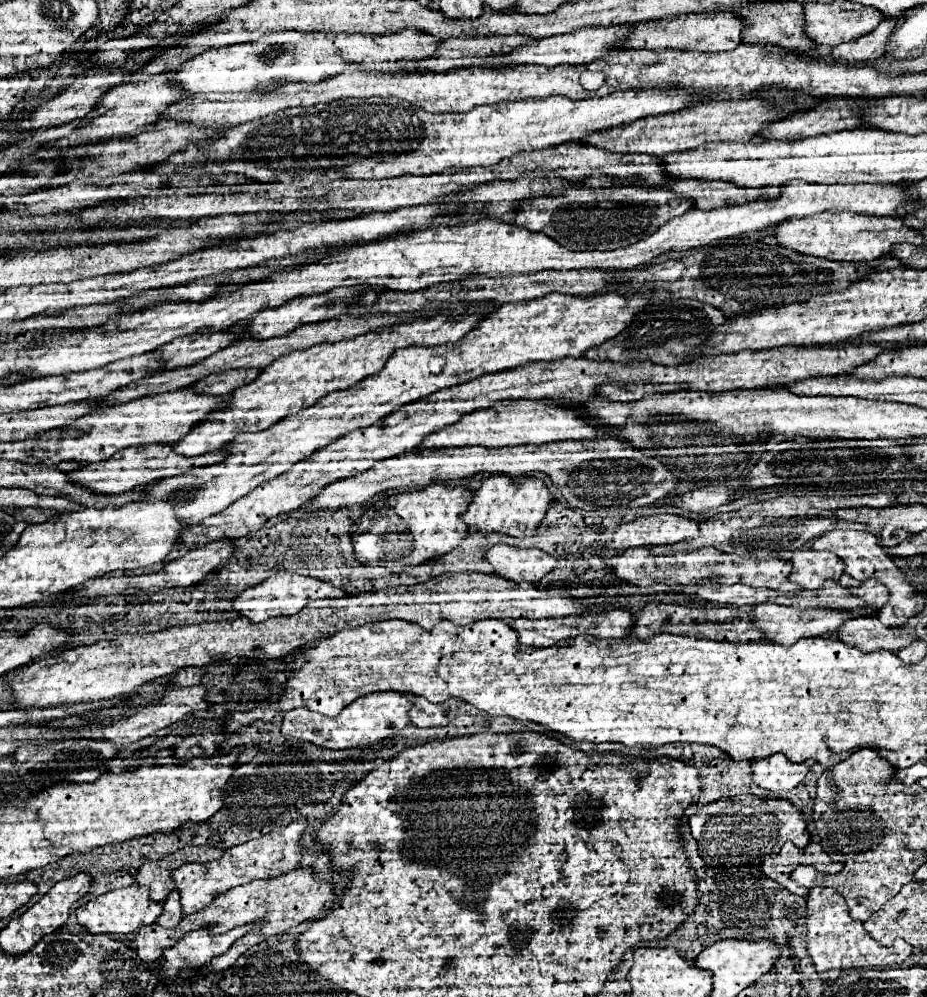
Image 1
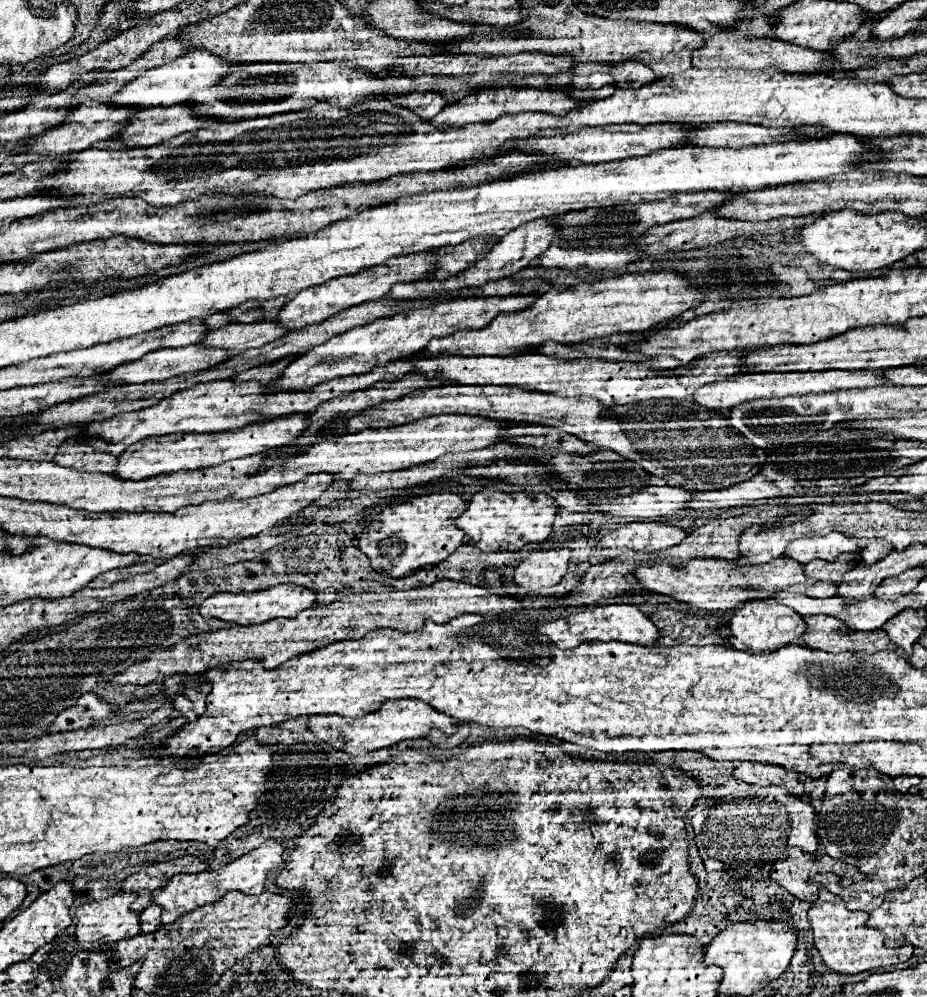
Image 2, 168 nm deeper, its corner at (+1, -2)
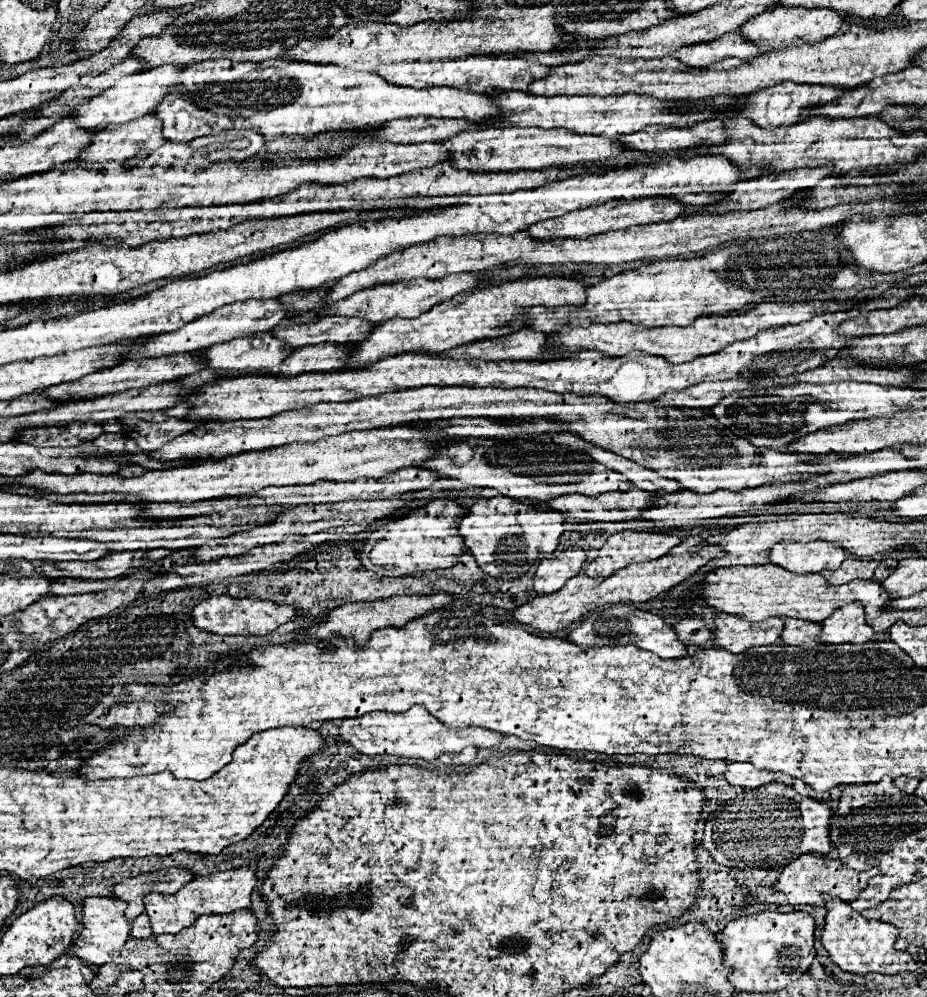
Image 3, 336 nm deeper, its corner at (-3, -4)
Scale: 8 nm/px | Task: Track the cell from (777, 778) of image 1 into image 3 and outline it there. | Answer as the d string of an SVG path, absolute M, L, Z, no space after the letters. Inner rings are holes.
M731 763L727 767L727 771L723 773L723 777L727 779L729 785L739 785L745 789L757 789L757 787L771 783L771 781L779 781L785 785L793 783L793 777L789 777L785 773L755 769L751 763Z

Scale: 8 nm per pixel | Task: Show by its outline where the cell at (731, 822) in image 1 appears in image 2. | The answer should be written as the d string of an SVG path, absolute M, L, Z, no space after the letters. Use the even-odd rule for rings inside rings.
M765 789L761 795L749 795L743 799L731 799L731 801L717 801L715 805L703 809L691 819L693 831L695 831L695 843L697 849L701 849L701 857L705 857L705 865L709 869L715 869L715 875L709 877L711 883L705 885L703 893L699 893L693 911L685 919L685 933L697 937L697 941L707 947L717 933L721 933L729 923L733 921L781 921L783 925L795 925L797 927L797 949L795 957L803 957L809 961L809 949L813 949L813 935L811 935L811 925L807 919L809 903L789 895L787 889L777 885L775 881L769 879L771 865L777 859L787 857L789 847L801 847L803 853L815 853L817 849L817 837L815 837L815 809L809 803L803 803L797 795L793 795L789 789Z

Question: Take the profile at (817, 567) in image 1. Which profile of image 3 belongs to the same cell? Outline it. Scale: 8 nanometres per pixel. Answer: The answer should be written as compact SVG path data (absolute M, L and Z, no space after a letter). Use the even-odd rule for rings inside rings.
M847 557L839 569L835 571L821 571L825 579L833 585L843 585L855 579L873 579L873 571L879 567L879 561L859 561L853 557Z

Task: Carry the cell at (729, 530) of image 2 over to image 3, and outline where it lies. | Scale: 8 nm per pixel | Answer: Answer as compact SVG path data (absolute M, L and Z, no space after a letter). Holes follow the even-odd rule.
M693 541L693 551L685 551L681 555L665 555L655 561L645 561L645 563L633 563L615 575L607 577L605 581L597 583L589 579L587 575L577 575L565 583L559 591L551 595L537 595L525 605L517 607L513 611L513 619L517 623L529 625L541 633L555 633L565 627L569 627L575 621L581 621L585 613L595 611L597 607L605 605L615 605L615 603L643 603L655 599L659 593L667 591L669 587L681 583L685 577L693 575L699 567L703 567L707 561L715 557L723 557L725 551L719 545L699 545L699 541Z

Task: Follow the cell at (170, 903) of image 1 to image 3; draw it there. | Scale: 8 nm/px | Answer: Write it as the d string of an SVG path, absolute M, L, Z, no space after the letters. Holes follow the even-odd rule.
M143 913L139 915L135 921L133 921L133 927L131 927L131 937L135 939L141 939L141 937L151 937L153 931L151 931L151 925L149 925L149 917Z

